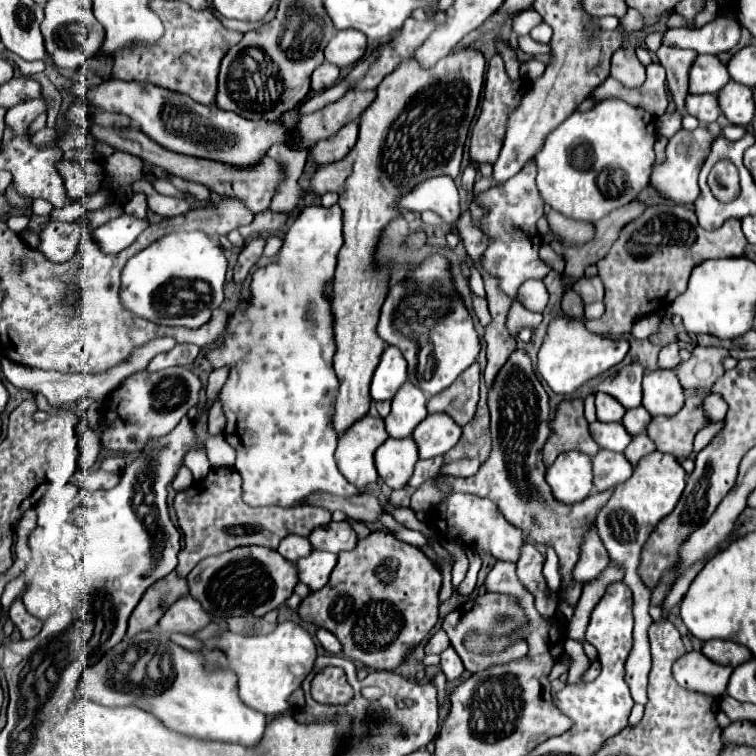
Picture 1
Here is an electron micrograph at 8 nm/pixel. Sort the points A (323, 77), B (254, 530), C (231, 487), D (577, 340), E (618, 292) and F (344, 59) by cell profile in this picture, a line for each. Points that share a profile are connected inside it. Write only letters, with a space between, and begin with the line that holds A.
A
B C
D
E
F

